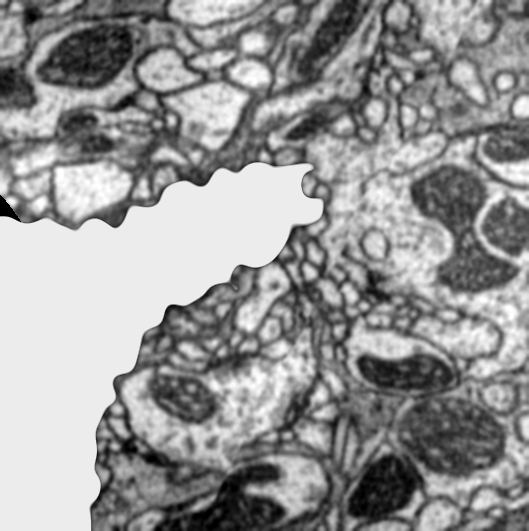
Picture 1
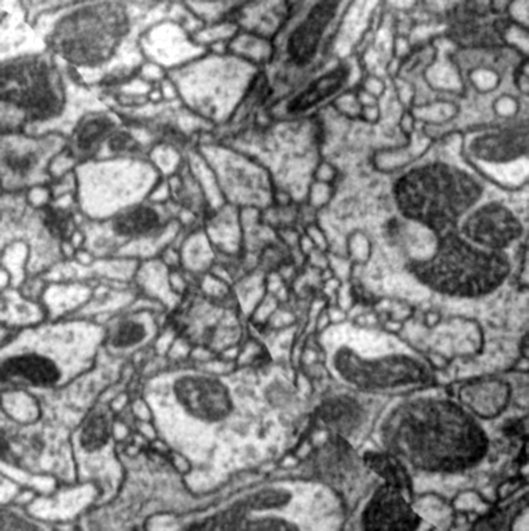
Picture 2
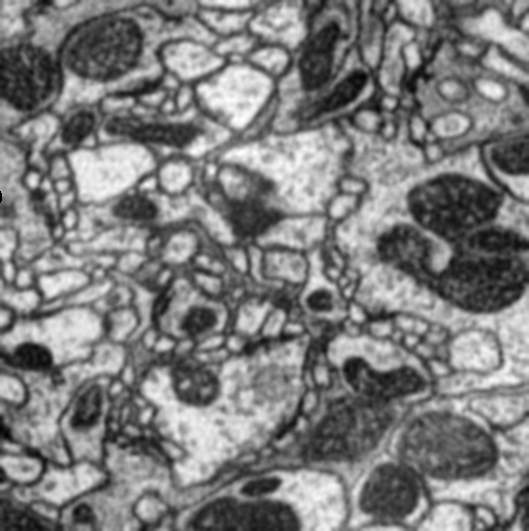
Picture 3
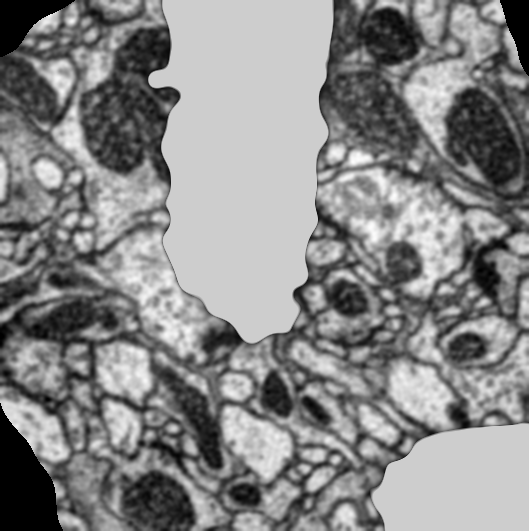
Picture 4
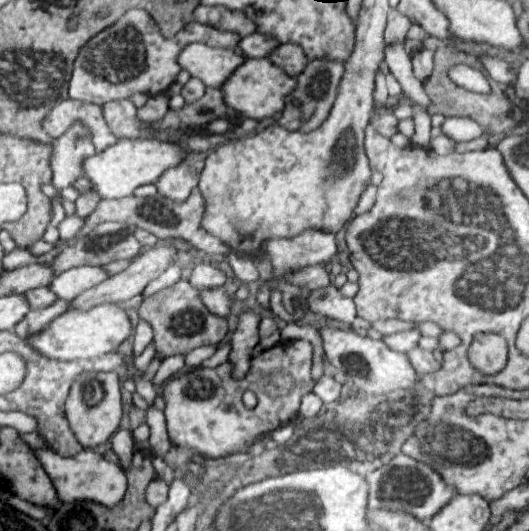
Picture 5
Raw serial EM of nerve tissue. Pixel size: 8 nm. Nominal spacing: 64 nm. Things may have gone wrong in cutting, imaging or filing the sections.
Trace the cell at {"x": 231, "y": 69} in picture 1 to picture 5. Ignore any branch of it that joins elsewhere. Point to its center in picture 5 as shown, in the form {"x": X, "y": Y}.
{"x": 288, "y": 57}

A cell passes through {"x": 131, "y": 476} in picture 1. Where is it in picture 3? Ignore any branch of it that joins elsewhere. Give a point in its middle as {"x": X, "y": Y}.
{"x": 106, "y": 516}

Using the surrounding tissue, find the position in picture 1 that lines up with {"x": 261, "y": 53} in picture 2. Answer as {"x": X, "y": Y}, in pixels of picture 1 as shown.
{"x": 264, "y": 79}

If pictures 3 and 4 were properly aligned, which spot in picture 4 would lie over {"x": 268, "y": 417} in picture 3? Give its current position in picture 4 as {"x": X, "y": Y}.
{"x": 393, "y": 185}

